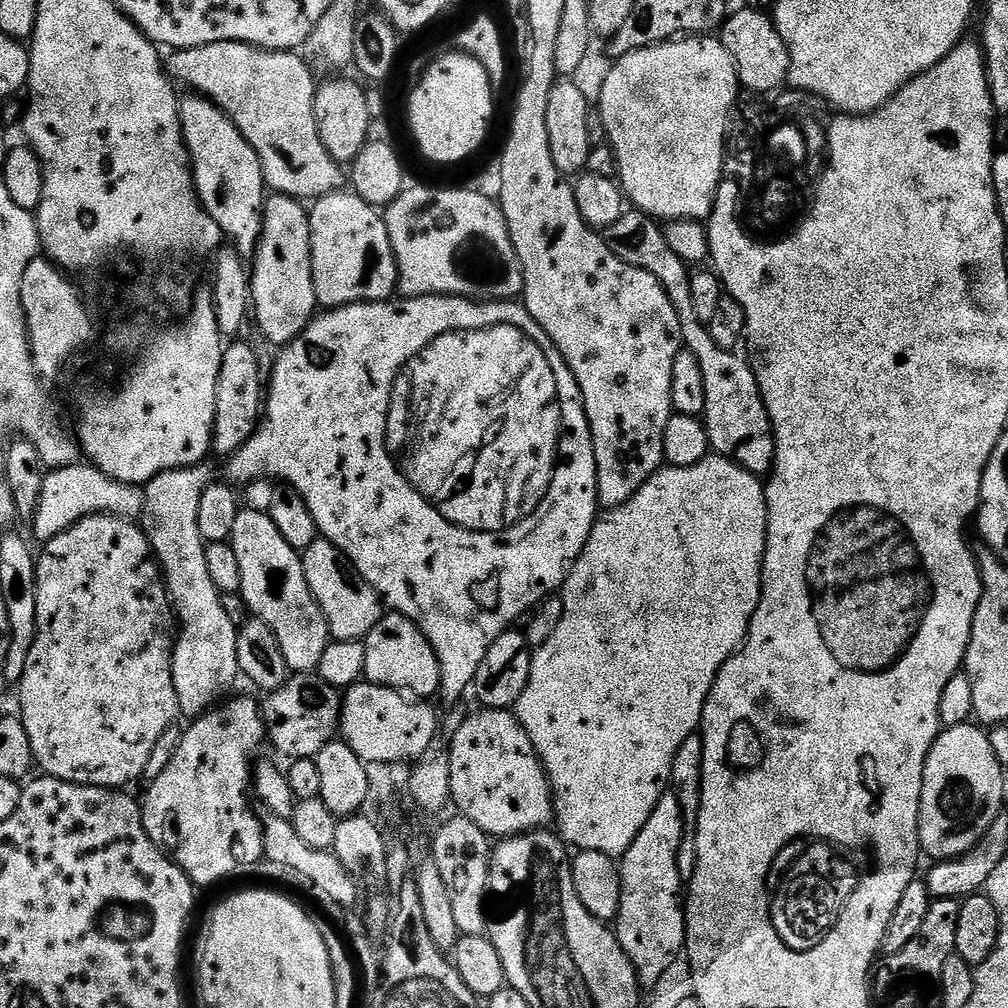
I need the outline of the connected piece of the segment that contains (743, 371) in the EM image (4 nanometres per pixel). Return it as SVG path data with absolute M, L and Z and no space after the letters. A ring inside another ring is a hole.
M626 210L610 227L606 229L606 239L610 250L622 258L630 266L638 266L646 270L646 274L654 274L658 282L666 290L674 310L678 314L678 326L680 327L680 338L683 347L698 358L698 366L702 366L702 382L706 385L706 406L704 407L704 428L708 432L708 447L715 455L725 456L727 460L732 460L738 466L742 466L748 472L757 474L768 474L772 471L772 463L776 457L776 439L772 433L772 423L770 414L764 405L764 399L760 393L760 387L756 381L756 375L752 373L752 365L747 359L744 360L735 351L727 352L710 338L708 325L703 324L698 318L698 313L694 311L694 298L690 295L690 278L692 272L689 265L685 264L678 254L674 254L674 249L666 243L666 234L663 227L653 217L646 215L639 210Z

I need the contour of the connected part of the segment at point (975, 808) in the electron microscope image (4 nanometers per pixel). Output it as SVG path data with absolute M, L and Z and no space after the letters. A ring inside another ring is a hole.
M975 723L959 724L944 728L932 743L926 758L922 778L922 798L920 799L920 846L925 857L933 856L933 861L955 860L963 852L968 852L981 840L994 818L998 818L1004 804L1005 765L994 758L988 732Z

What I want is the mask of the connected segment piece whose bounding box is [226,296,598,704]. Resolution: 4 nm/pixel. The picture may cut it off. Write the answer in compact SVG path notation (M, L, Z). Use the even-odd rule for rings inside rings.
M409 296L399 302L401 303L400 308L396 305L396 302L381 302L379 304L347 304L341 308L329 308L321 311L313 316L312 321L306 326L306 330L302 330L302 334L297 340L291 340L290 343L279 349L280 357L277 358L276 365L272 368L272 374L270 370L270 379L266 384L266 403L260 427L235 454L227 457L226 464L228 464L229 476L227 476L227 479L240 485L248 484L251 480L258 479L259 476L269 476L272 480L280 479L276 481L283 482L287 487L298 490L298 494L302 494L302 498L306 498L306 506L310 506L310 514L314 514L314 522L318 526L321 537L334 546L338 546L338 550L342 550L342 554L348 556L348 561L356 567L358 574L362 574L362 578L366 578L366 582L370 582L370 586L374 586L374 590L379 594L380 599L391 611L401 612L403 616L413 620L418 626L418 630L422 630L422 634L430 642L430 646L440 663L439 699L442 698L446 703L452 704L455 700L463 698L464 691L467 688L469 691L473 687L478 674L478 666L482 666L482 658L486 658L486 650L490 650L490 646L494 646L496 639L503 632L509 631L515 625L512 623L520 615L523 617L533 606L539 605L547 600L549 596L559 593L568 581L568 573L572 571L573 564L584 552L586 542L592 533L592 527L596 525L598 519L598 497L596 494L598 490L598 470L596 469L594 442L592 441L592 431L586 414L586 406L582 398L582 390L578 386L570 366L566 366L566 358L562 358L558 346L554 346L554 342L550 342L546 330L542 330L542 326L538 326L538 322L534 322L534 318L524 309L523 303L516 300L486 300L481 302L479 300L468 300L465 296ZM499 324L509 324L518 330L522 330L522 334L529 336L539 346L546 362L550 362L550 370L554 370L554 382L558 386L560 442L558 445L558 463L555 472L552 474L552 481L544 500L532 515L497 534L495 531L471 532L468 528L459 528L457 524L452 524L408 481L403 472L400 471L393 453L388 451L388 407L392 401L392 387L396 384L398 374L426 345L434 342L434 338L438 338L447 332L469 332L470 330L482 330L490 326L498 326Z

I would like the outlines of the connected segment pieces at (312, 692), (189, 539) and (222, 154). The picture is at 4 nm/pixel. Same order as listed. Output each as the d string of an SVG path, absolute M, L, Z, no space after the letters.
M296 674L263 701L266 736L289 761L310 760L333 743L340 727L341 689L327 684L316 674Z
M205 462L156 475L145 485L145 506L140 515L141 528L147 534L153 555L161 567L177 618L172 677L177 709L190 720L219 705L240 676L237 660L239 629L227 617L223 595L211 581L205 554L207 545L198 529L201 494L212 478L210 465Z
M199 94L180 96L180 125L184 128L184 145L188 147L188 155L192 161L192 181L196 184L196 195L200 197L200 205L208 213L213 225L225 236L227 243L238 255L251 258L256 254L256 247L264 229L264 205L266 203L266 185L262 162L246 142L246 138L234 126L225 112L208 97Z

